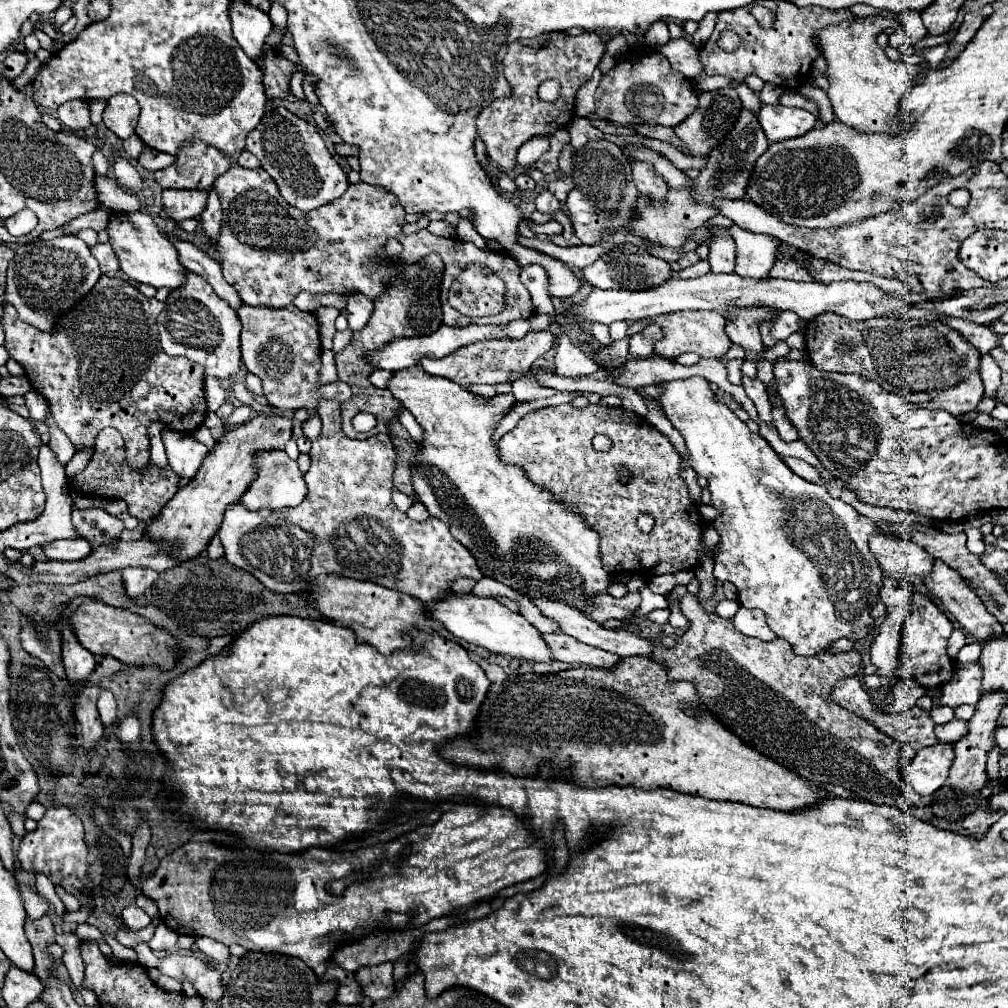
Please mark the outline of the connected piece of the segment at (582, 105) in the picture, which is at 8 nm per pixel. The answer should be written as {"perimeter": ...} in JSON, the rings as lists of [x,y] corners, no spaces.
{"perimeter":[[[596,69],[592,79],[580,87],[576,95],[576,115],[578,117],[590,117],[594,113],[594,93],[596,93],[600,79],[602,79],[602,73]]]}

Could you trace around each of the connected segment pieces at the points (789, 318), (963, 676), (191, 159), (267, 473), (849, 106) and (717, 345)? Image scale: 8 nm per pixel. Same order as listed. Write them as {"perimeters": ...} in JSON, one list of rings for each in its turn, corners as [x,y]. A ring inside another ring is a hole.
{"perimeters":[[[[780,313],[774,321],[774,327],[770,329],[774,339],[786,339],[794,331],[800,331],[800,317],[796,313]]],[[[958,663],[954,669],[954,677],[942,687],[944,695],[940,697],[940,705],[948,705],[952,709],[960,705],[976,705],[982,689],[982,665],[976,663]]],[[[190,139],[176,153],[176,161],[154,177],[162,189],[210,189],[214,177],[226,173],[230,165],[230,155],[200,139]]],[[[270,451],[270,453],[258,453],[258,479],[242,495],[240,503],[250,511],[284,509],[284,507],[300,505],[304,497],[306,497],[306,483],[302,471],[298,469],[298,463],[292,461],[286,455],[286,451]]],[[[870,15],[828,25],[826,29],[814,33],[814,41],[828,63],[824,75],[830,87],[826,93],[832,101],[834,115],[858,131],[896,133],[900,129],[896,119],[900,115],[900,97],[910,91],[920,67],[908,65],[906,61],[890,61],[876,42],[883,30],[898,26],[899,23],[892,18]]],[[[686,311],[686,313],[668,313],[662,317],[652,319],[652,323],[660,325],[664,329],[664,337],[656,343],[656,353],[666,359],[676,359],[678,355],[692,351],[700,353],[702,359],[716,359],[724,357],[730,349],[730,339],[724,333],[726,319],[716,311]]]]}

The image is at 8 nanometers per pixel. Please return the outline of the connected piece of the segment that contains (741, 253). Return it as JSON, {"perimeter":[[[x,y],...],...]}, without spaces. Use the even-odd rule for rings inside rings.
{"perimeter":[[[732,225],[730,233],[736,241],[736,273],[750,279],[768,279],[780,241],[770,235],[746,231],[738,225]]]}

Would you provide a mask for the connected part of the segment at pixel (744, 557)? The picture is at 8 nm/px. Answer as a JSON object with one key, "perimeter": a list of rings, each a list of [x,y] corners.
{"perimeter":[[[690,377],[682,381],[656,383],[662,393],[658,403],[666,419],[684,437],[690,451],[690,463],[698,475],[708,477],[708,489],[712,491],[712,503],[722,509],[722,515],[714,519],[714,529],[720,533],[720,551],[714,559],[714,577],[718,581],[730,581],[738,589],[738,601],[742,607],[760,609],[770,621],[770,629],[786,639],[796,655],[814,657],[826,651],[826,647],[840,639],[864,639],[874,631],[874,619],[870,617],[872,603],[878,601],[878,589],[882,585],[880,565],[870,551],[870,535],[886,535],[898,539],[910,539],[910,533],[900,535],[882,531],[874,521],[860,515],[852,505],[842,499],[832,499],[824,485],[810,483],[792,473],[778,453],[758,433],[752,433],[744,421],[740,421],[710,389],[704,377]]]}

